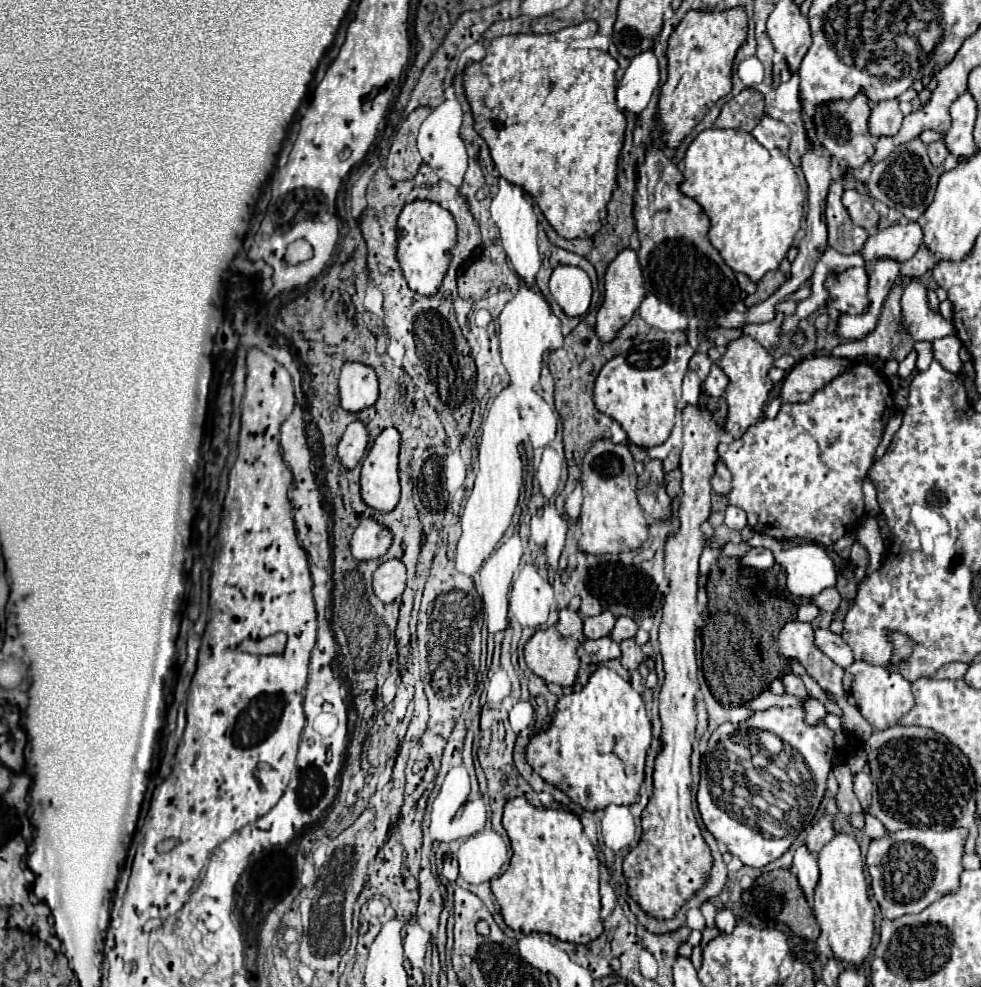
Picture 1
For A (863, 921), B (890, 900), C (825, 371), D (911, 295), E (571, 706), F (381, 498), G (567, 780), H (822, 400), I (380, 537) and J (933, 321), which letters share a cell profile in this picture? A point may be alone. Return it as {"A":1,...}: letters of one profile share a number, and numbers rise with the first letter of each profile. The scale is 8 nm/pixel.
{"A":1,"B":2,"C":3,"D":4,"E":5,"F":6,"G":5,"H":7,"I":8,"J":4}

